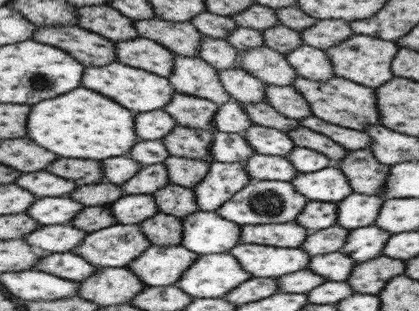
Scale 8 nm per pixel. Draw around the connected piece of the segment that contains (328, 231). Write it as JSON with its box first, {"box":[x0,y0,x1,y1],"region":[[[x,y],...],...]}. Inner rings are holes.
{"box":[299,224,348,256],"region":[[[337,224],[314,232],[309,231],[299,248],[305,250],[310,256],[337,252],[343,247],[348,233],[348,229]]]}

